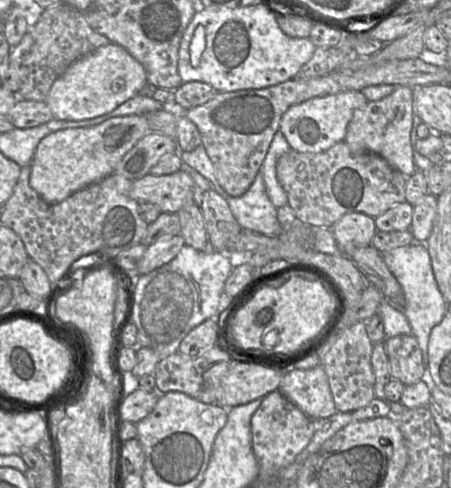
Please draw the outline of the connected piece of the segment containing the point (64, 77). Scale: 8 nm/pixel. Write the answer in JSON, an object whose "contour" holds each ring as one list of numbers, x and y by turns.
{"contour":[[110,42,78,58,52,84,45,100,54,119,81,121,112,112,148,84,144,66,124,47]]}

